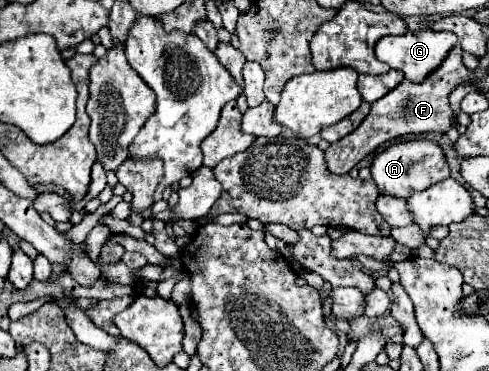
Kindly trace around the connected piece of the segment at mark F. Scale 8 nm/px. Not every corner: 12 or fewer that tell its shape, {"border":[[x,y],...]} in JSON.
{"border":[[454,47],[426,83],[404,79],[324,151],[346,175],[408,133],[446,133],[448,95],[470,71]]}

